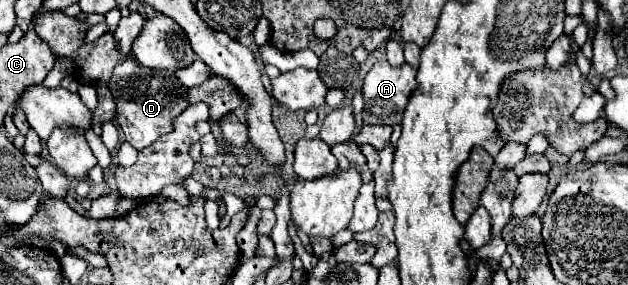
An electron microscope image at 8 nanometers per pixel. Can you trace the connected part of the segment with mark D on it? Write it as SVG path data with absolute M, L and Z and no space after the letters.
M131 58L113 70L109 90L117 104L117 122L125 132L125 140L137 150L151 146L157 138L171 132L175 118L189 106L189 90L177 80L175 74L139 66Z

